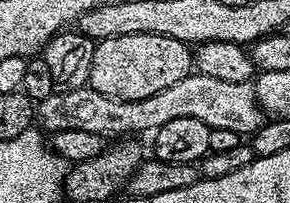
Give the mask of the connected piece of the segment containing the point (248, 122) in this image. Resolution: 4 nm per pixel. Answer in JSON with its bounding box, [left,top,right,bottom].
[35,72,266,140]

